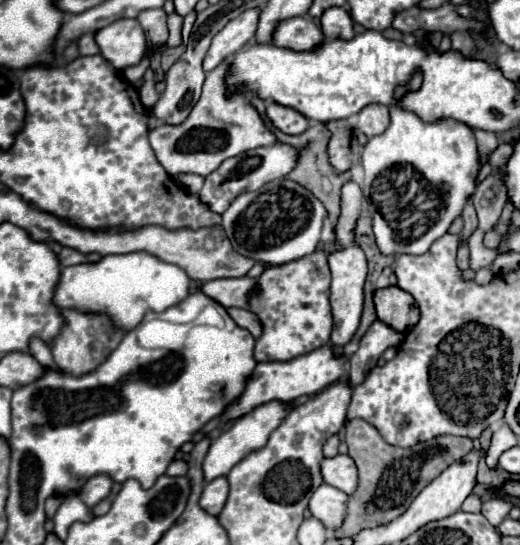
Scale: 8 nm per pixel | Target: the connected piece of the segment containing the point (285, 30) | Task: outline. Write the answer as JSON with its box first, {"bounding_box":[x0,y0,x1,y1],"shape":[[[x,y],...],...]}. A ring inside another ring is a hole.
{"bounding_box":[274,18,324,52],"shape":[[[290,18],[278,24],[274,30],[274,44],[294,52],[306,52],[318,48],[324,42],[322,30],[310,18]]]}

